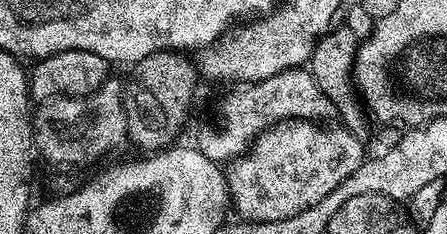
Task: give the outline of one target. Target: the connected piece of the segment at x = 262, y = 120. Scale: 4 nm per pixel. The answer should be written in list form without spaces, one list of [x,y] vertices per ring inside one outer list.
[[[305,67],[289,68],[281,71],[280,74],[273,75],[272,78],[245,85],[238,91],[240,92],[230,93],[222,102],[220,112],[226,122],[226,131],[206,130],[196,141],[198,152],[219,164],[243,155],[261,132],[278,122],[290,119],[332,122],[339,117],[335,103],[320,90],[313,73]]]

